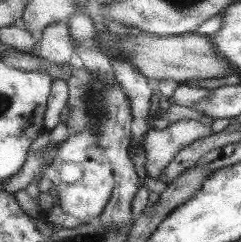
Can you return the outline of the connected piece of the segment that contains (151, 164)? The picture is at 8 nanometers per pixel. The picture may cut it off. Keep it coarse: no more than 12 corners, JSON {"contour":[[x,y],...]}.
{"contour":[[195,119],[146,133],[145,175],[161,170],[183,148],[212,134]]}

